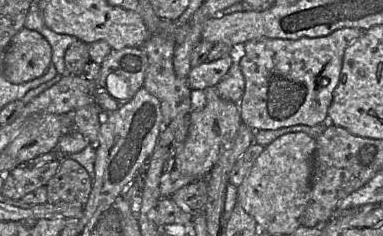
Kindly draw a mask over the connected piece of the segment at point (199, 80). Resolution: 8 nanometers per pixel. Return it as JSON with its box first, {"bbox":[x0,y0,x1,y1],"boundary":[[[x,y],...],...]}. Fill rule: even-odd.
{"bbox":[186,50,237,94],"boundary":[[[235,50],[235,54],[227,55],[217,61],[213,62],[203,62],[197,67],[192,67],[189,72],[188,77],[186,78],[186,82],[188,86],[191,88],[193,92],[196,94],[201,94],[207,89],[214,88],[227,74],[232,63],[237,60],[237,51]]]}

